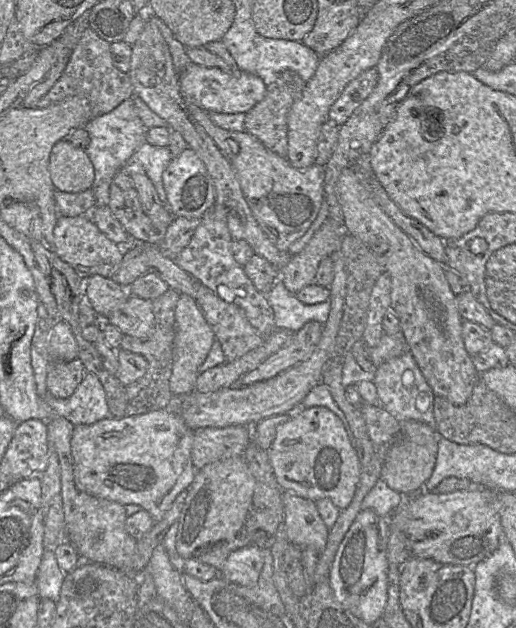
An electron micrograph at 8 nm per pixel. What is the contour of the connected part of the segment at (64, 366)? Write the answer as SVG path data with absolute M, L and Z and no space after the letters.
M79 358L71 361L51 360L47 367L47 390L55 398L68 398L82 382L85 373Z

